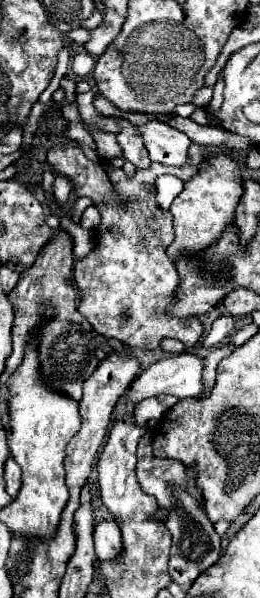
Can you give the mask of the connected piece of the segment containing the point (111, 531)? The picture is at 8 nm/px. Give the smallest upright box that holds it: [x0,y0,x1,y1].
[95,522,123,560]

